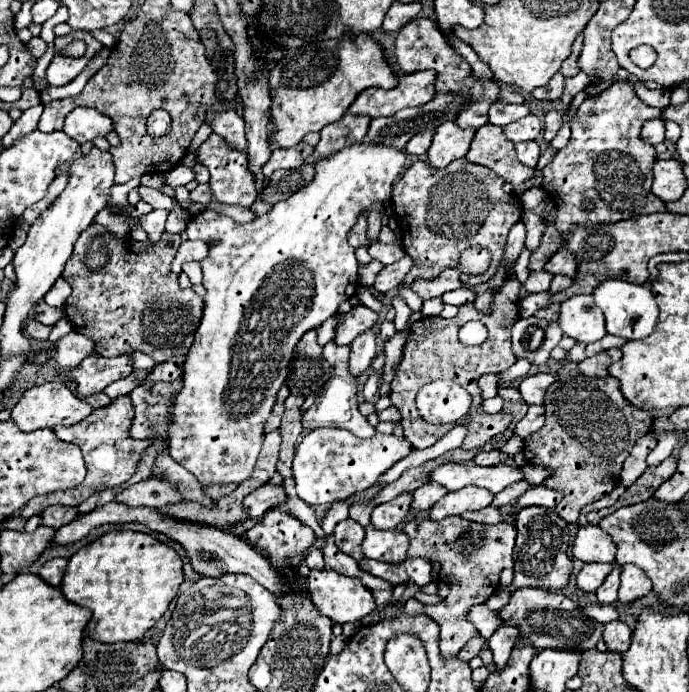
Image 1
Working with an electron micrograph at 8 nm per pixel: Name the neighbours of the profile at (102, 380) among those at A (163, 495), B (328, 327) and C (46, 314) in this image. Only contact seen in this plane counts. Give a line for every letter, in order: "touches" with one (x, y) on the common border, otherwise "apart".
A: apart
B: apart
C: apart

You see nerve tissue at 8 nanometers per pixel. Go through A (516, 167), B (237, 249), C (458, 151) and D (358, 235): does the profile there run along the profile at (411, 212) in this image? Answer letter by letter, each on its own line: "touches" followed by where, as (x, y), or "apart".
A: touches (486, 166)
B: touches (394, 184)
C: touches (445, 165)
D: apart

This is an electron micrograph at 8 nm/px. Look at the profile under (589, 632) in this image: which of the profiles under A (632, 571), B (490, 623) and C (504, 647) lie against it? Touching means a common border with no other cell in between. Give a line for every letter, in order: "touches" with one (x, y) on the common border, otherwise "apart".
A: apart
B: touches (501, 617)
C: touches (515, 626)

